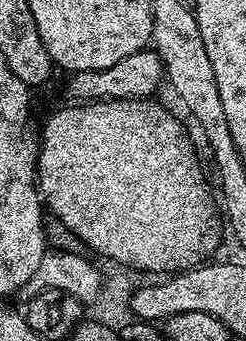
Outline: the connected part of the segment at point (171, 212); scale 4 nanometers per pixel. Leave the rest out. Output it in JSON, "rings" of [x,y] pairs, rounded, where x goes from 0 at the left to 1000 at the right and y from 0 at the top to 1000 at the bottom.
{"rings":[[[431,287],[374,299],[313,299],[301,317],[248,317],[183,364],[183,378],[159,387],[159,449],[150,457],[150,522],[159,563],[175,578],[175,598],[199,610],[228,642],[256,651],[256,663],[285,669],[293,680],[382,742],[431,751],[508,786],[541,786],[541,798],[565,804],[585,786],[740,786],[817,739],[817,704],[833,704],[850,672],[850,633],[866,633],[866,610],[850,610],[850,575],[833,575],[833,540],[817,540],[817,510],[829,501],[821,475],[797,469],[801,446],[752,390],[752,375],[667,317],[634,305],[622,287],[528,287],[516,293],[463,293]]]}

